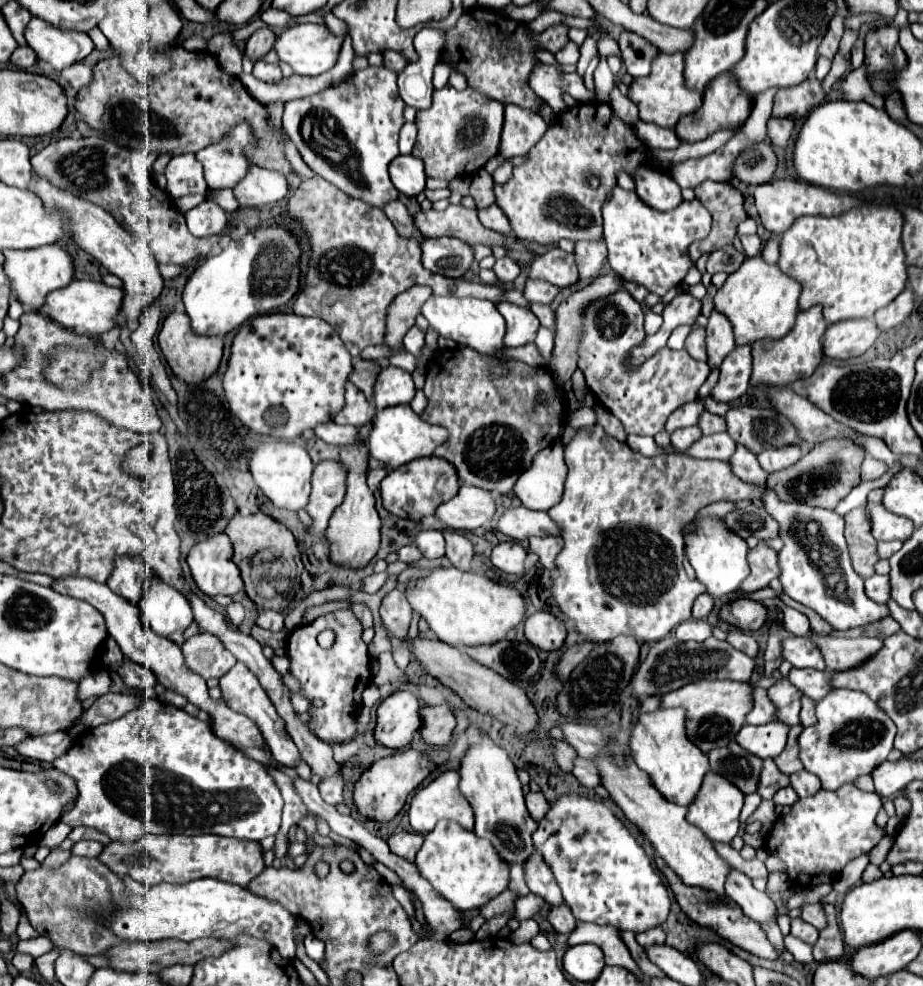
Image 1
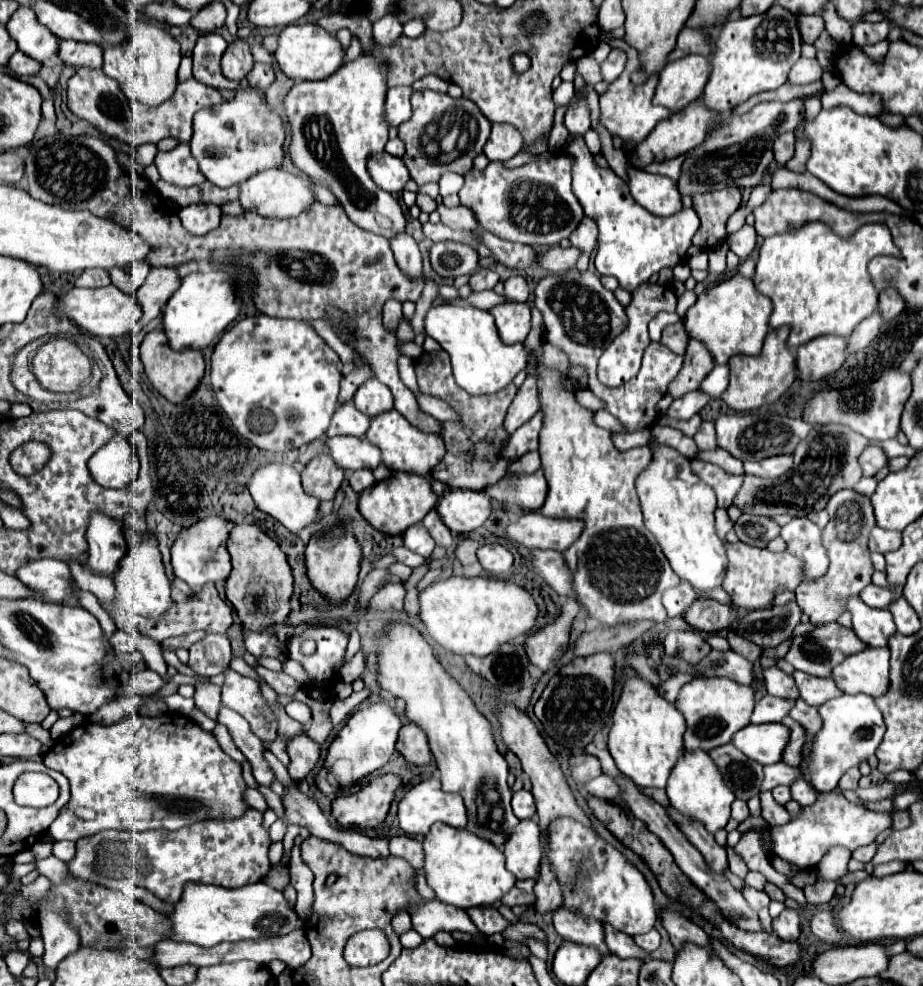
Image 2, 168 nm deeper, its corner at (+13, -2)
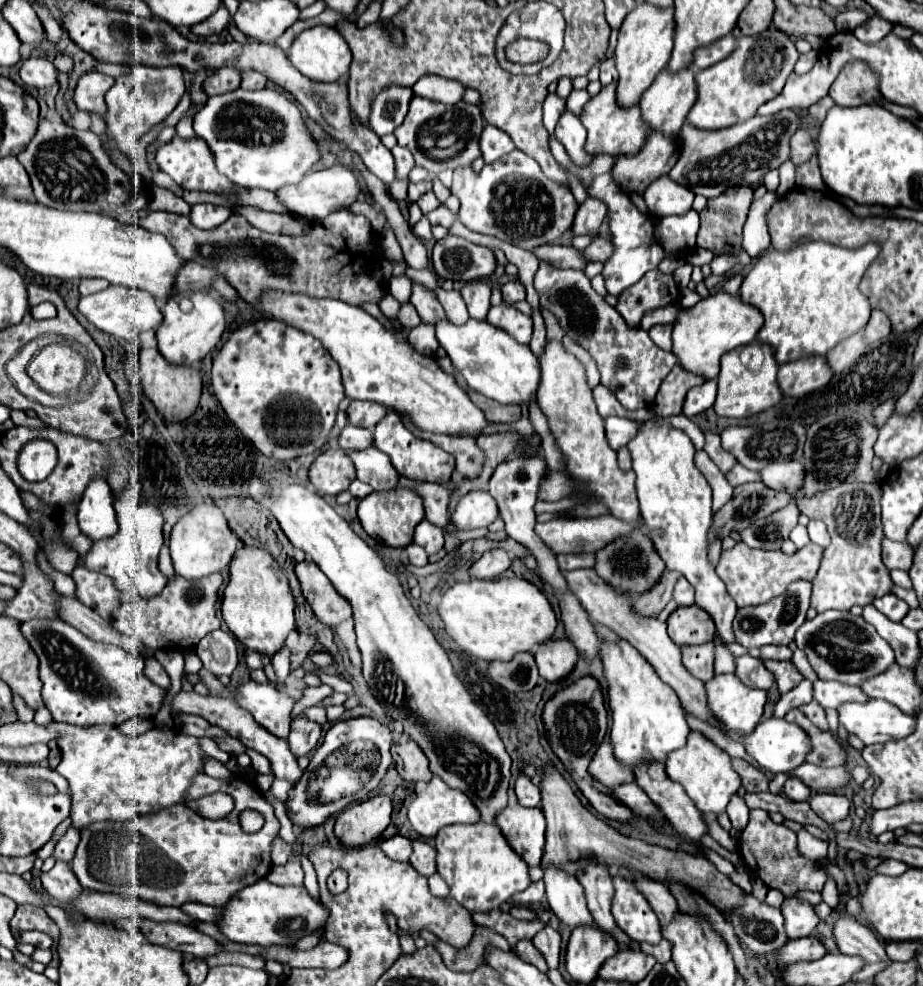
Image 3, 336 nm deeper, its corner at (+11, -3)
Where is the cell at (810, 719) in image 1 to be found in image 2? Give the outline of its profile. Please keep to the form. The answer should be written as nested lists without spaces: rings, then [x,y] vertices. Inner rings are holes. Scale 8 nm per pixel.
[[[796,699],[796,705],[792,707],[792,711],[788,713],[794,721],[798,721],[804,729],[806,729],[806,733],[808,735],[814,735],[816,733],[816,729],[820,729],[820,717],[818,717],[818,713],[816,713],[816,707],[810,707],[810,705],[806,705],[802,699]]]

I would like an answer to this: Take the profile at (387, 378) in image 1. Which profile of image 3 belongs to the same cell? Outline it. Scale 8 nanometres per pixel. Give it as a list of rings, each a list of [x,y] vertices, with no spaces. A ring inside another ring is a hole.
[[[352,400],[346,408],[346,416],[348,422],[352,426],[362,426],[372,430],[384,416],[386,416],[386,408],[382,408],[376,402],[368,402],[368,400]]]

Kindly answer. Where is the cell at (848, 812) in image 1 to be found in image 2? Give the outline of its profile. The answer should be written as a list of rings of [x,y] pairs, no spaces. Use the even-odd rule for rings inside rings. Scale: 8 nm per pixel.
[[[834,791],[818,793],[816,803],[802,807],[800,815],[792,817],[786,825],[772,827],[772,855],[808,871],[814,869],[830,847],[846,847],[850,851],[874,843],[874,839],[890,827],[890,813],[874,813],[858,803],[850,803],[844,795]]]

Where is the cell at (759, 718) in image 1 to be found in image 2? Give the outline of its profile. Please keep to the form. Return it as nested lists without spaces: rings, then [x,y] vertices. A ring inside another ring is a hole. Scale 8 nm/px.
[[[764,695],[760,701],[756,701],[750,723],[780,723],[792,709],[792,703],[794,701],[784,701],[772,695]]]

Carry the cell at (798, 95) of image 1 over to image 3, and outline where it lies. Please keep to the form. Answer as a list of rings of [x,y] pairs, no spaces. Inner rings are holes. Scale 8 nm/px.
[[[782,110],[774,116],[754,116],[716,132],[704,132],[684,124],[678,132],[680,156],[668,176],[706,198],[716,198],[730,186],[758,184],[766,172],[780,168],[790,158],[790,138],[798,128],[800,118],[794,110]]]

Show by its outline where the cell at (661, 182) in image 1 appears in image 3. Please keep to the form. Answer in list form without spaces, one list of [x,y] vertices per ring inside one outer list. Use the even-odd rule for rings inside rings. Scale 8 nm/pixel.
[[[662,176],[646,188],[644,200],[646,200],[650,212],[656,216],[686,214],[692,208],[694,192],[686,190],[686,186],[682,186],[682,184],[676,184],[668,176]]]

